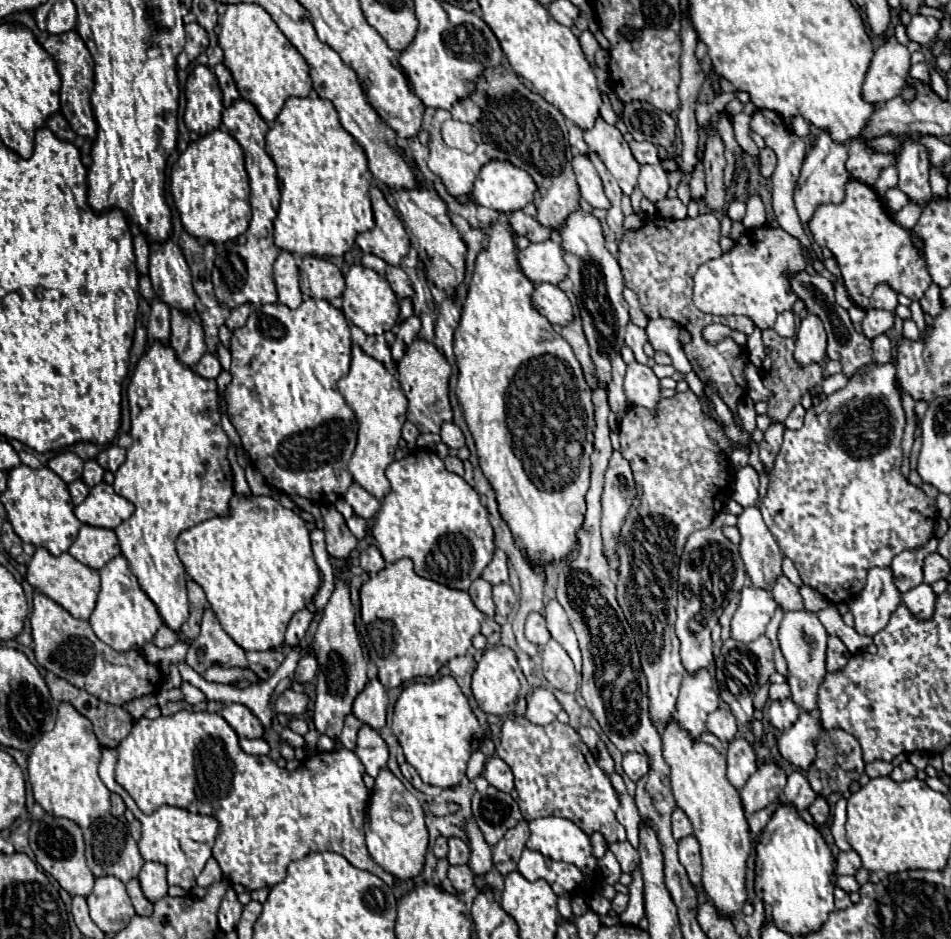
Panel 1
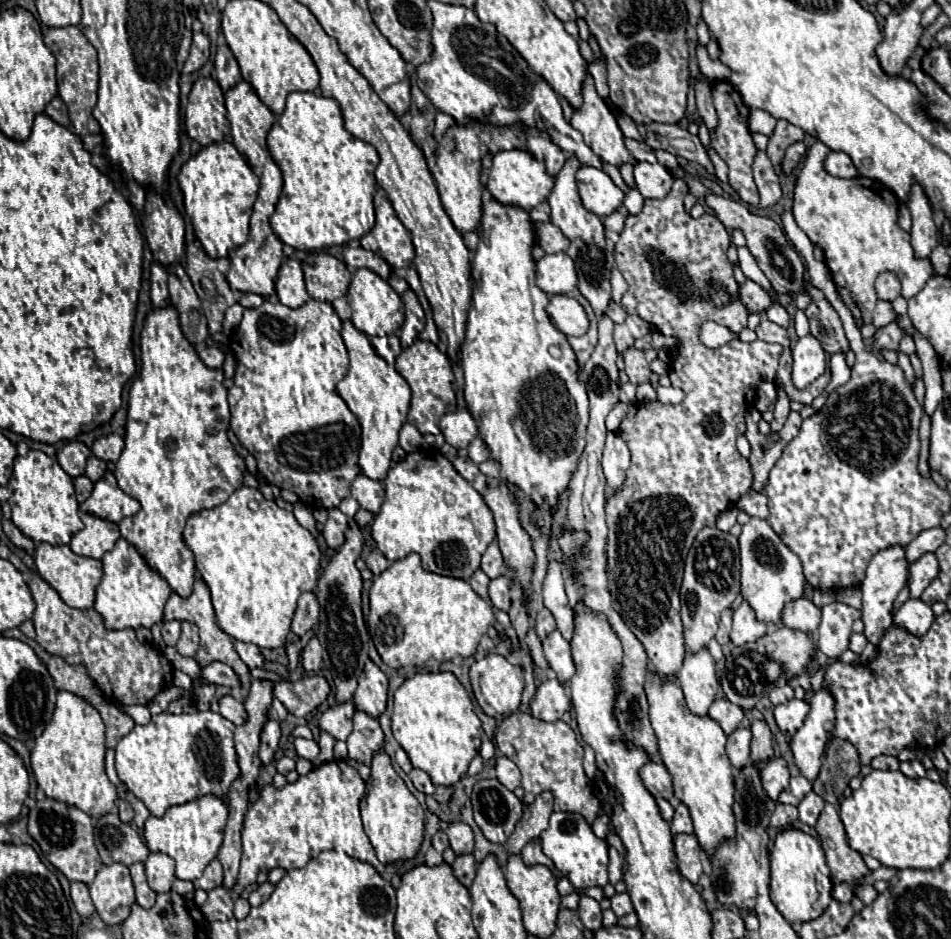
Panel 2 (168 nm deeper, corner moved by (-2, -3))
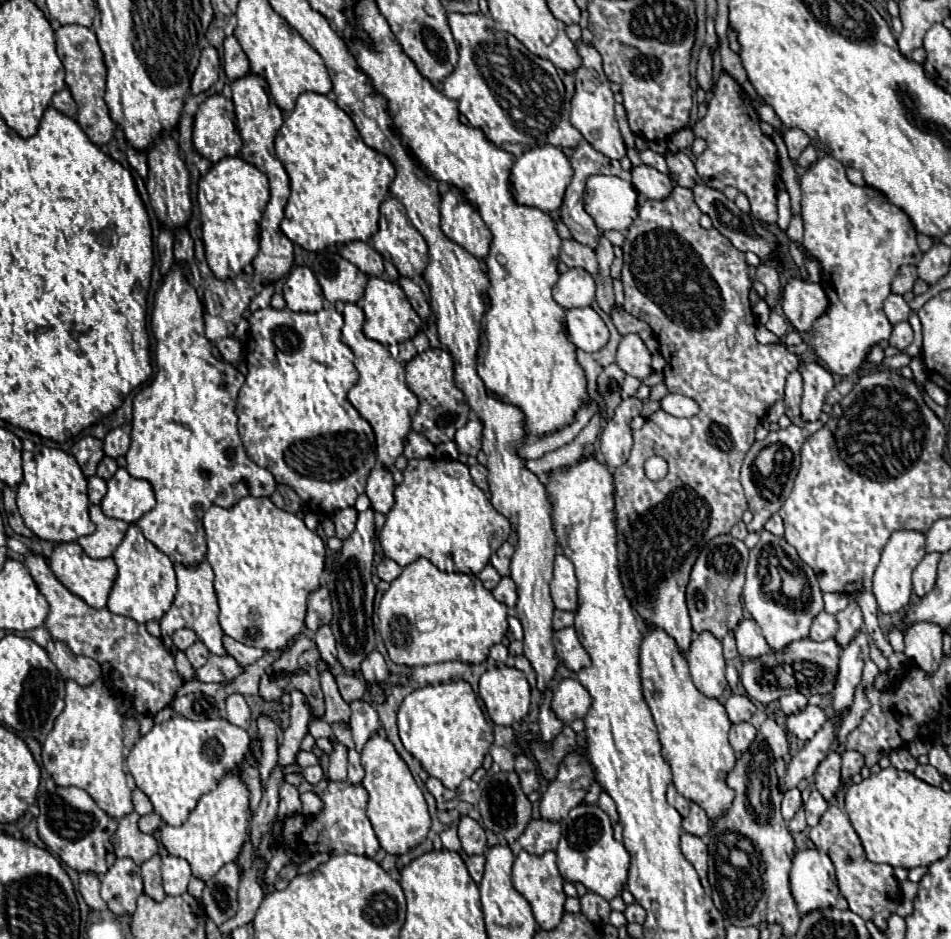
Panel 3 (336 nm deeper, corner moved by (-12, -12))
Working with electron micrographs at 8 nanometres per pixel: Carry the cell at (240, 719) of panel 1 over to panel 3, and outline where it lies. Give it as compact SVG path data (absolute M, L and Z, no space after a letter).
M231 694L227 696L227 720L243 730L247 730L251 726L251 708L245 700L245 696L241 694Z

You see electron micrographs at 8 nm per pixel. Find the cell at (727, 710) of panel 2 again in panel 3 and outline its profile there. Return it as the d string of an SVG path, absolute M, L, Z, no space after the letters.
M731 694L731 696L727 698L727 702L725 702L725 708L727 708L729 720L731 720L733 724L751 720L753 712L757 710L757 706L751 702L751 698L741 696L741 694Z

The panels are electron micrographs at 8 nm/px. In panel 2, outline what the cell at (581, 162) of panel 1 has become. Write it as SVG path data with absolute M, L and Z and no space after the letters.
M581 167L575 177L581 201L591 213L607 217L623 205L623 191L611 181L605 171L595 167Z

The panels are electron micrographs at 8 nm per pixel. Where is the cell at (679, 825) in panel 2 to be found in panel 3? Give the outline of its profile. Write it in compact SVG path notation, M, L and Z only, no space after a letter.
M695 802L691 804L689 816L683 818L683 830L689 832L689 834L695 834L695 836L705 836L707 830L709 830L709 816Z

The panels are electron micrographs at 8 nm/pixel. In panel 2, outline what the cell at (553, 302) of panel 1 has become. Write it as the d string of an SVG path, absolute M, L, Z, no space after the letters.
M551 295L547 313L551 323L565 335L583 335L589 327L585 309L573 297L567 295Z

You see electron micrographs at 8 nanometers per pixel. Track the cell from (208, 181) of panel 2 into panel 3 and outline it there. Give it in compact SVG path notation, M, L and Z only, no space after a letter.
M223 158L199 180L199 208L203 244L215 278L235 278L253 262L259 250L259 220L269 202L269 182L253 164L241 158Z

